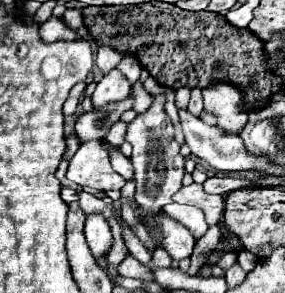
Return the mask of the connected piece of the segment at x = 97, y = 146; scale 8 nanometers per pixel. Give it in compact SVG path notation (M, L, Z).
M85 141L71 157L67 179L83 189L121 191L125 179L113 171L103 141Z

